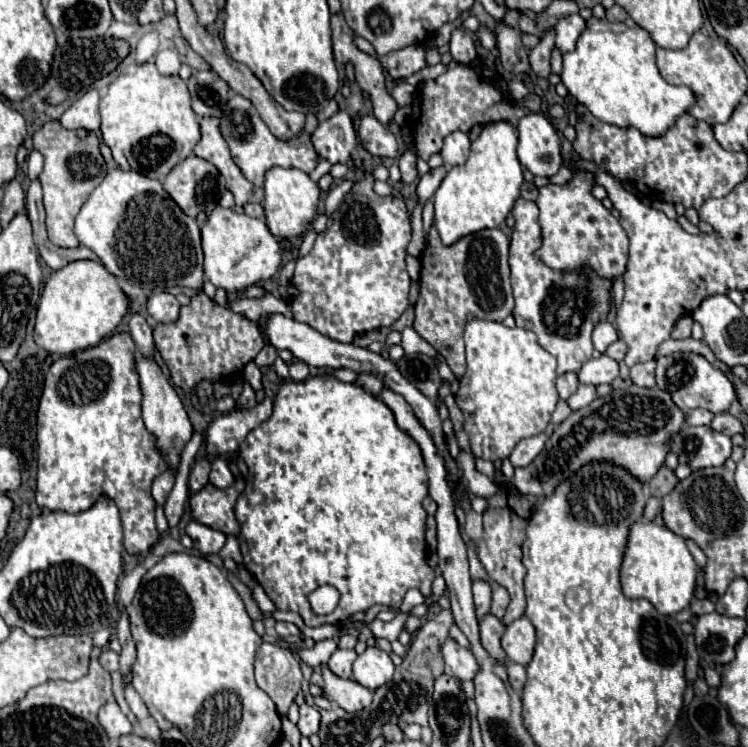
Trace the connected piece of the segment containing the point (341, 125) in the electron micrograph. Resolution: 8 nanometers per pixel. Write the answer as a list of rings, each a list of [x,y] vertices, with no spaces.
[[[340,110],[332,118],[320,122],[312,132],[312,146],[320,158],[326,158],[332,164],[348,162],[356,148],[356,130],[348,112]]]

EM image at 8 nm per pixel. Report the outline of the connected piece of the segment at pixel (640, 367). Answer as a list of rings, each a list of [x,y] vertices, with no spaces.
[[[656,362],[634,364],[630,368],[630,380],[632,380],[632,384],[644,386],[644,388],[652,388],[654,386],[654,368],[656,368]]]

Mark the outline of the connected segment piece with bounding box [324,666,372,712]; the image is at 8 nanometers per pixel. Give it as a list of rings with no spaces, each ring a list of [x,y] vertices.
[[[324,666],[324,694],[346,712],[358,712],[372,702],[372,690],[354,680],[342,680]]]

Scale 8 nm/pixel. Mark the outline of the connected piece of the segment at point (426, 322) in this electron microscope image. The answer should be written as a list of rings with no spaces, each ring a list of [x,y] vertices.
[[[432,226],[428,244],[420,256],[420,296],[416,302],[414,330],[432,344],[444,358],[454,376],[460,380],[466,370],[464,358],[464,324],[472,318],[502,322],[514,308],[508,266],[510,238],[498,230],[480,230],[460,238],[452,246],[444,246]]]

